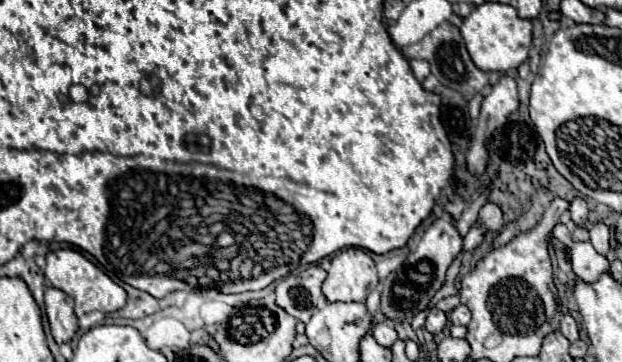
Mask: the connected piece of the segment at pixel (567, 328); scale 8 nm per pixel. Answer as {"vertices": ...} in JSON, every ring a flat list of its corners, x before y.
{"vertices":[[565,314,561,318,561,334,569,340,569,342,575,342,579,338,579,326,575,322,575,318,571,314]]}

